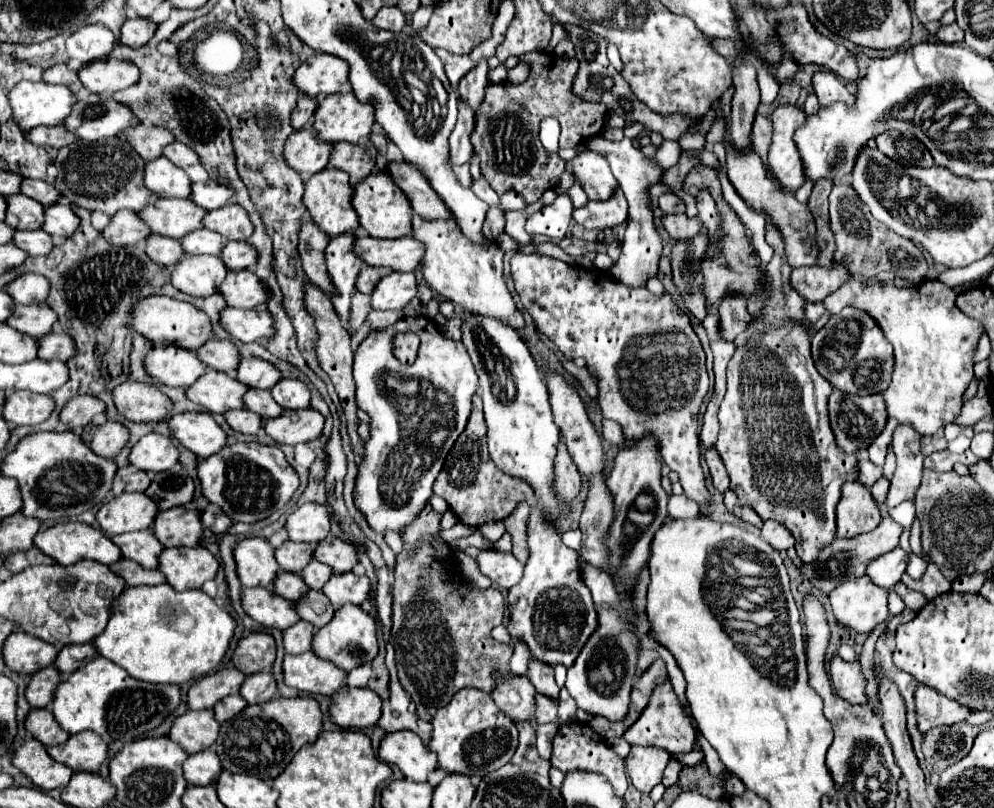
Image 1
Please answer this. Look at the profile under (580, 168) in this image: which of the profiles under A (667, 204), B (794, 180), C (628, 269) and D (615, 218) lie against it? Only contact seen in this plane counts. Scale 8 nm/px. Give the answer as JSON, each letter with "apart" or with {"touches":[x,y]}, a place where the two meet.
{"A":"apart","B":"apart","C":{"touches":[608,165]},"D":{"touches":[604,200]}}

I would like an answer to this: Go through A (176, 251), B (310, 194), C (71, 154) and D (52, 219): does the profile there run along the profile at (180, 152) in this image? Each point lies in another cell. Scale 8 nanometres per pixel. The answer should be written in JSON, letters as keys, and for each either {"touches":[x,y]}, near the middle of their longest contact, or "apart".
{"A":"apart","B":"apart","C":"apart","D":"apart"}

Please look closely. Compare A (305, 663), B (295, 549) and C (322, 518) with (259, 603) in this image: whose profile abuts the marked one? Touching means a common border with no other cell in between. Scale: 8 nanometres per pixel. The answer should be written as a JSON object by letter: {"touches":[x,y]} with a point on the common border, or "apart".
{"A":"apart","B":"apart","C":"apart"}

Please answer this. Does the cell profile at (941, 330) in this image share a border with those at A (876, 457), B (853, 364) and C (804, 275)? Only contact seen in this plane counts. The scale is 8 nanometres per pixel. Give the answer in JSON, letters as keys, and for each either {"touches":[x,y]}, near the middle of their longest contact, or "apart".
{"A":{"touches":[894,419]},"B":{"touches":[883,334]},"C":{"touches":[836,290]}}

